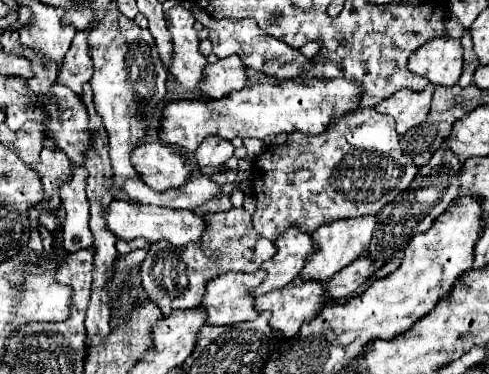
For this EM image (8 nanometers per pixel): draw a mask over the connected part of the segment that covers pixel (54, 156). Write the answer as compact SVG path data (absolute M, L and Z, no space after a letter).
M42 149L40 163L32 165L34 171L40 173L44 195L50 199L52 209L60 205L60 185L68 183L72 179L72 161L62 149Z

